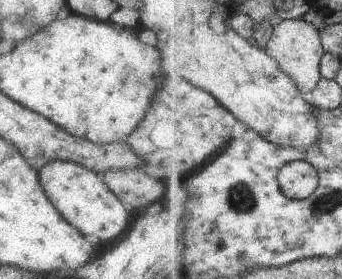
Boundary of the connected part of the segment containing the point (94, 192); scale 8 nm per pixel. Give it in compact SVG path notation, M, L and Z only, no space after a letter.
M50 161L37 170L37 177L52 206L68 224L92 240L112 240L128 226L128 207L104 184L99 173L93 173L81 164L68 161Z

